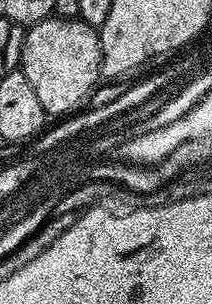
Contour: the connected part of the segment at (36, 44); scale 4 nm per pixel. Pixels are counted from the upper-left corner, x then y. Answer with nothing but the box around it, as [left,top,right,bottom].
[20,19,102,117]

